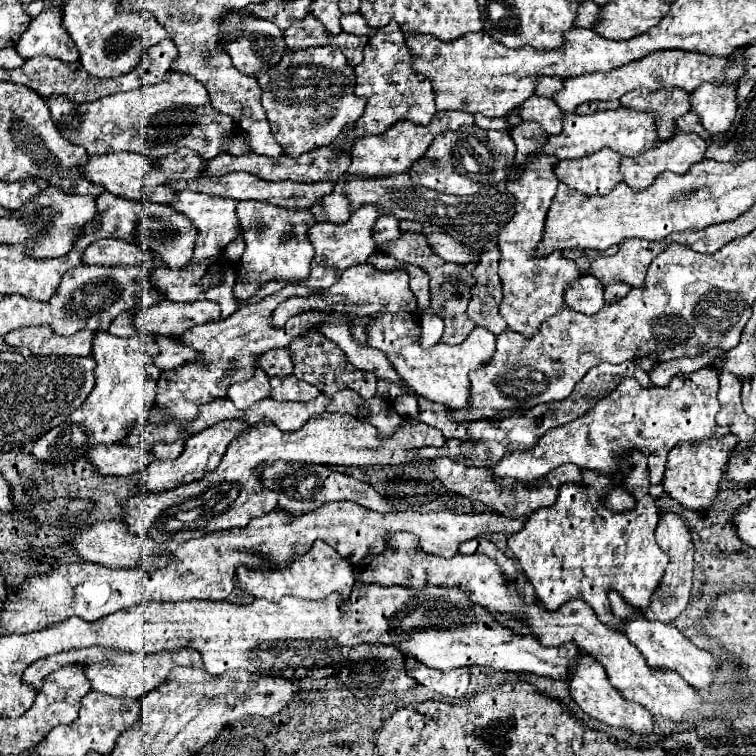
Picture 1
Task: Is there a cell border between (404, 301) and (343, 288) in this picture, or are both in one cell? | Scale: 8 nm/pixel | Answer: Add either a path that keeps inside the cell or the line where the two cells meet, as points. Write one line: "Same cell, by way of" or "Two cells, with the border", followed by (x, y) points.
Same cell, by way of (382, 287)

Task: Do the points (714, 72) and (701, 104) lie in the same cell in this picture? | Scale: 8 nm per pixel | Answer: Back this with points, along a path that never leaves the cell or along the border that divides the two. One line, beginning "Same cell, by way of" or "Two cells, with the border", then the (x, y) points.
Two cells, with the border (691, 94), (697, 88), (700, 88), (700, 85), (704, 84), (705, 82), (710, 82), (711, 84), (725, 84), (728, 82)

